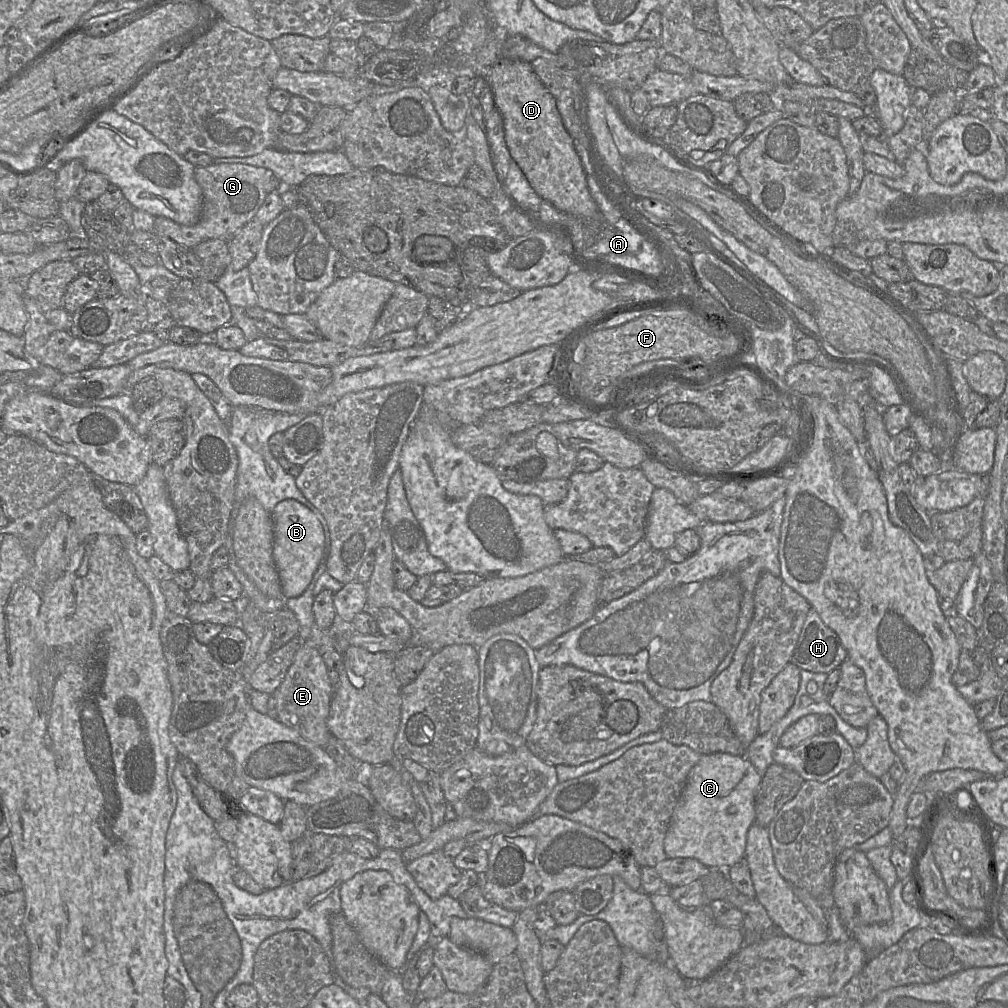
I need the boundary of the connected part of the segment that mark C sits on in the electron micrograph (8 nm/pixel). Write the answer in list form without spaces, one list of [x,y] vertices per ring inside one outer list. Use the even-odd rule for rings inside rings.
[[[723,752],[701,755],[690,770],[673,810],[664,839],[667,858],[694,858],[710,869],[728,869],[745,856],[747,832],[755,823],[755,801],[761,776],[744,756]]]

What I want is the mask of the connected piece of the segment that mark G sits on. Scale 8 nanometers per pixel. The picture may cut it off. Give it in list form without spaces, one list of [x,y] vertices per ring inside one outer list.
[[[247,164],[195,167],[194,176],[203,191],[203,206],[198,222],[185,226],[163,216],[154,219],[157,235],[165,236],[189,249],[205,240],[229,240],[255,217],[268,194],[285,188],[271,170]]]

